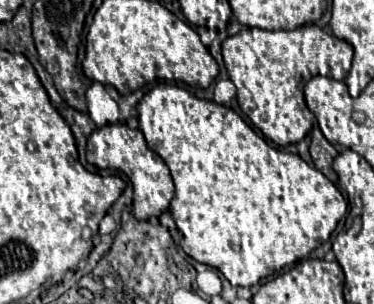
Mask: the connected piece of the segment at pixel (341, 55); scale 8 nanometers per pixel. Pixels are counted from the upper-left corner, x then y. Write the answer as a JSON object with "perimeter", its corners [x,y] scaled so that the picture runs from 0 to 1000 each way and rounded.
{"perimeter":[[[813,82],[781,102],[647,95],[594,135],[594,181],[610,247],[636,293],[631,319],[652,378],[706,451],[759,484],[807,464],[840,411],[840,378],[824,372],[813,332],[813,280],[845,247],[920,260],[941,214],[947,161],[850,82]]]}

